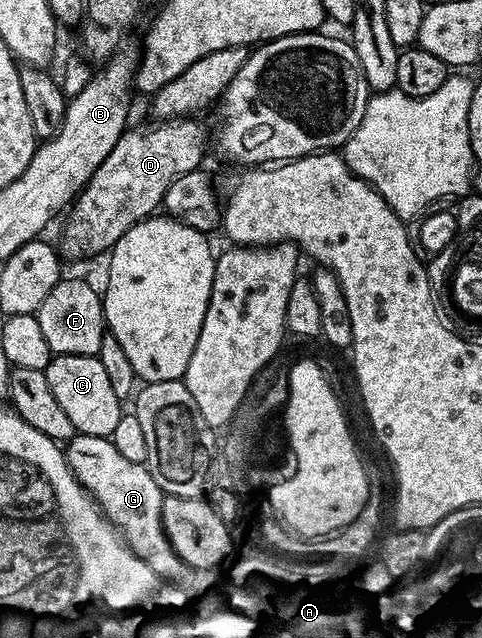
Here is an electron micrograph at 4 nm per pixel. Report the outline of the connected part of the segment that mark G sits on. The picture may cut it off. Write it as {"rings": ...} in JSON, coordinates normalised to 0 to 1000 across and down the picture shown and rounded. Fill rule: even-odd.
{"rings":[[[162,679],[135,693],[133,708],[154,748],[195,781],[205,798],[239,823],[280,870],[299,876],[299,882],[307,882],[307,889],[315,889],[324,901],[349,912],[378,914],[386,903],[396,903],[394,887],[386,886],[382,876],[363,864],[344,839],[336,812],[340,774],[301,729],[274,726],[274,719],[257,719],[257,713],[241,705],[234,690],[172,679]]]}

